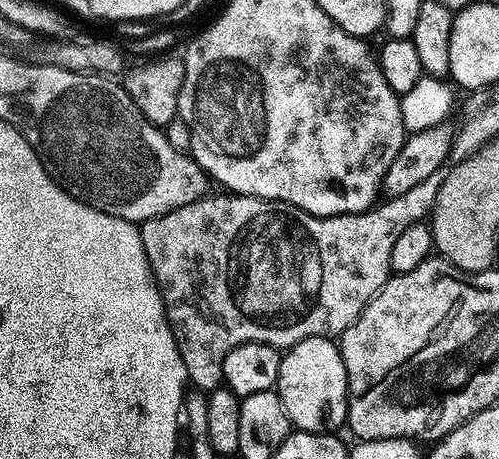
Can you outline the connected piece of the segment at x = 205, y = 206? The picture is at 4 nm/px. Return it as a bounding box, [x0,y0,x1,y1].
[140,166,445,393]

